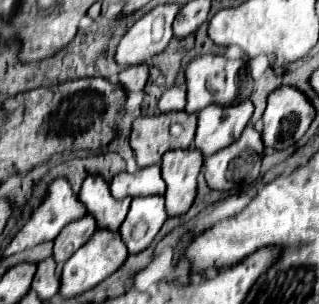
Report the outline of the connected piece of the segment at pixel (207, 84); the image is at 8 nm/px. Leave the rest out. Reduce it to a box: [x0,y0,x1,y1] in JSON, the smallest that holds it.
[185,56,255,112]

